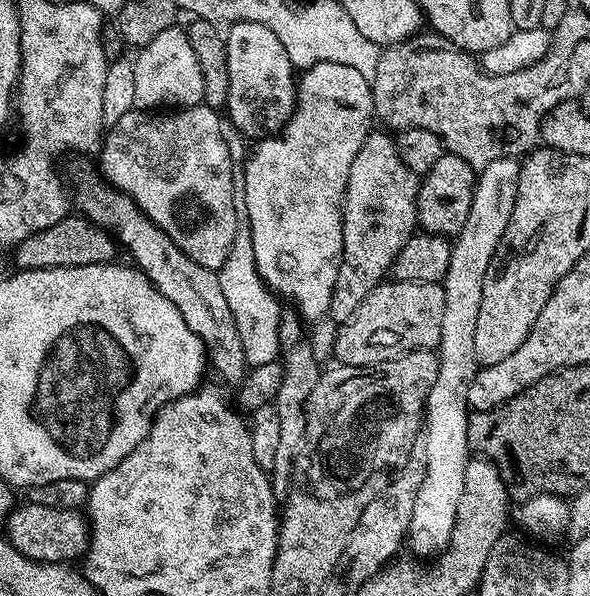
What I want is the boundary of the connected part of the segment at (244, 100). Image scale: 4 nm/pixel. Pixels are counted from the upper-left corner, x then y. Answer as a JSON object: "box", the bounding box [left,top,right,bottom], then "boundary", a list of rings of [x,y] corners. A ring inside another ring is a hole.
{"box":[225,22,297,140],"boundary":[[[232,22],[225,37],[229,64],[226,117],[228,114],[232,124],[250,140],[266,138],[269,132],[282,130],[295,110],[297,70],[292,66],[281,40],[277,40],[265,24],[256,22]]]}

